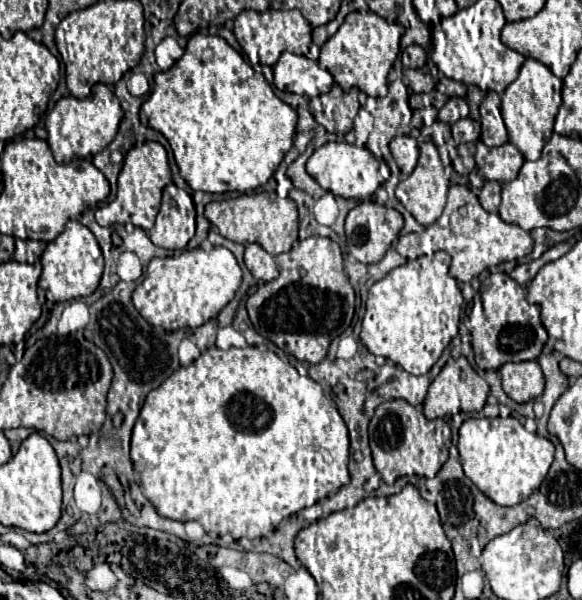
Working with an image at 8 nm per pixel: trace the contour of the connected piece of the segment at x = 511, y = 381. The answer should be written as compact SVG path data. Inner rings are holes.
M508 362L500 368L504 392L516 402L532 402L544 392L544 376L538 362Z

